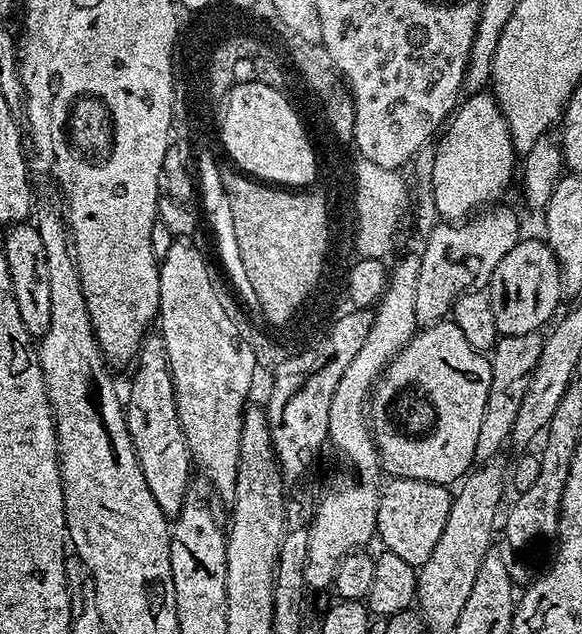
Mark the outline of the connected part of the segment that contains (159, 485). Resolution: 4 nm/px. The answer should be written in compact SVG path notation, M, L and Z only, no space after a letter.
M160 336L146 337L137 350L135 365L133 379L129 382L129 398L127 394L123 402L125 423L137 453L139 468L143 468L143 480L147 480L151 496L155 496L155 504L159 504L166 518L172 520L179 516L183 504L190 497L191 459L183 428L179 424L167 348Z

